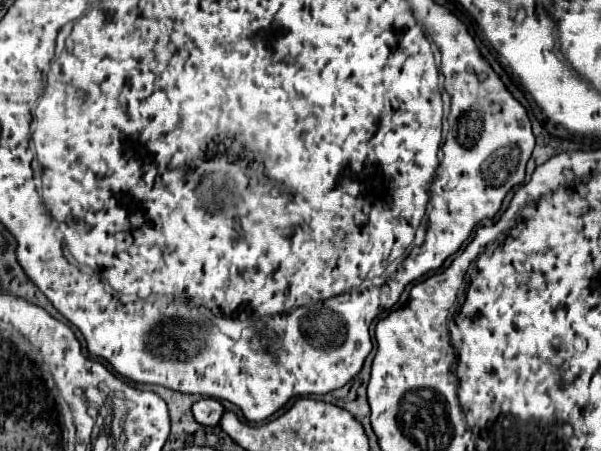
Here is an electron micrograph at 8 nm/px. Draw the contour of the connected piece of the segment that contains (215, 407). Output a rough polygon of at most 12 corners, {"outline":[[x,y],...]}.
{"outline":[[200,399],[192,415],[200,425],[214,427],[224,407],[216,399]]}

